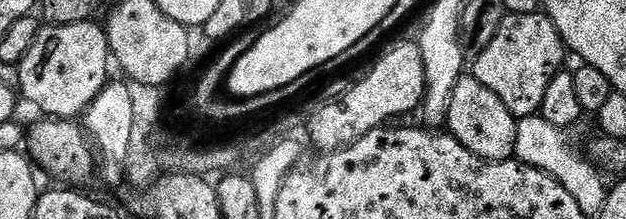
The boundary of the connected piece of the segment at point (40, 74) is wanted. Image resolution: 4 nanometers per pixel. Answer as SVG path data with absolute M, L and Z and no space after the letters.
M86 21L85 23L73 23L69 27L57 27L56 25L47 25L46 27L40 28L39 34L37 35L37 43L33 43L33 48L30 49L29 55L25 55L25 59L18 65L19 70L19 88L18 92L27 101L32 101L37 108L40 109L40 114L46 115L51 119L75 119L80 115L85 114L87 109L93 103L99 95L101 95L104 88L106 88L109 82L109 76L107 72L113 69L113 58L111 56L111 48L107 42L107 31L102 24L96 23L95 21Z

